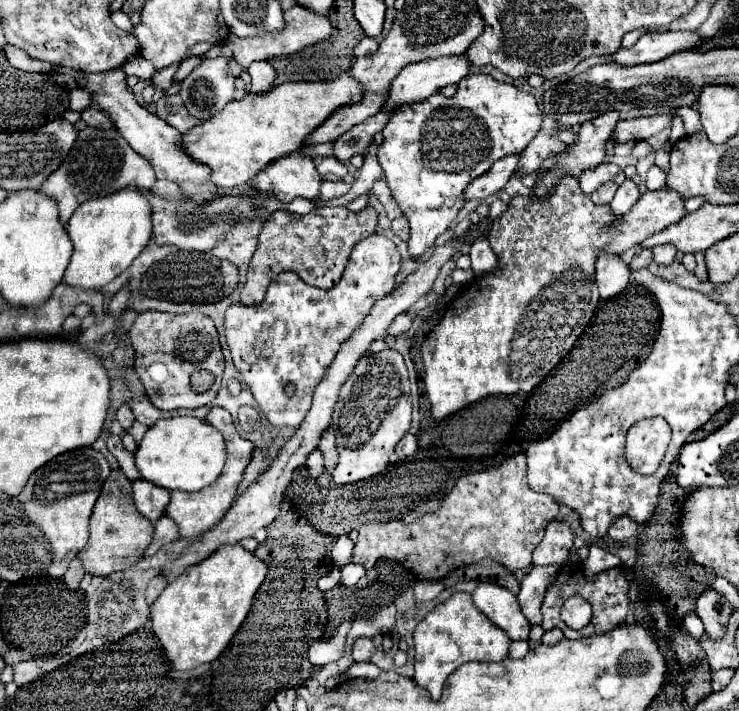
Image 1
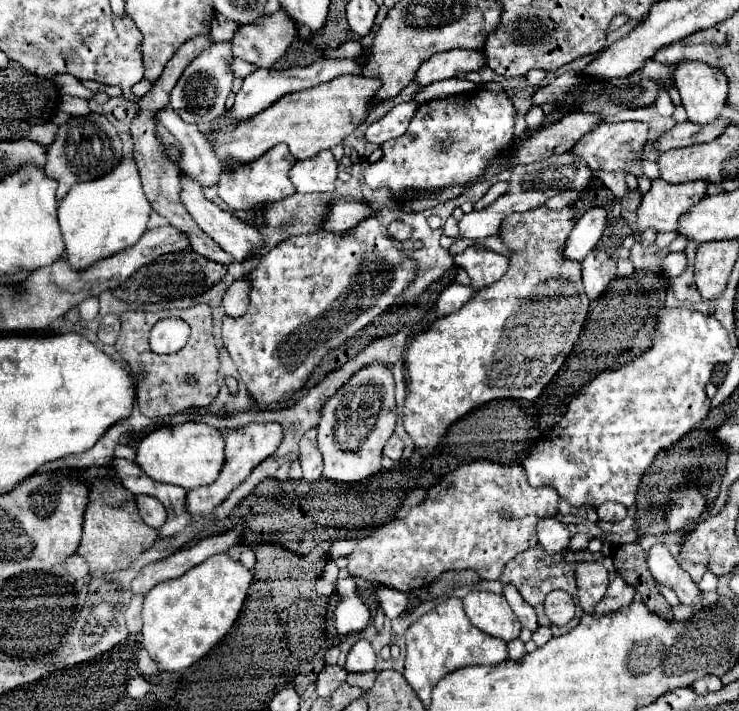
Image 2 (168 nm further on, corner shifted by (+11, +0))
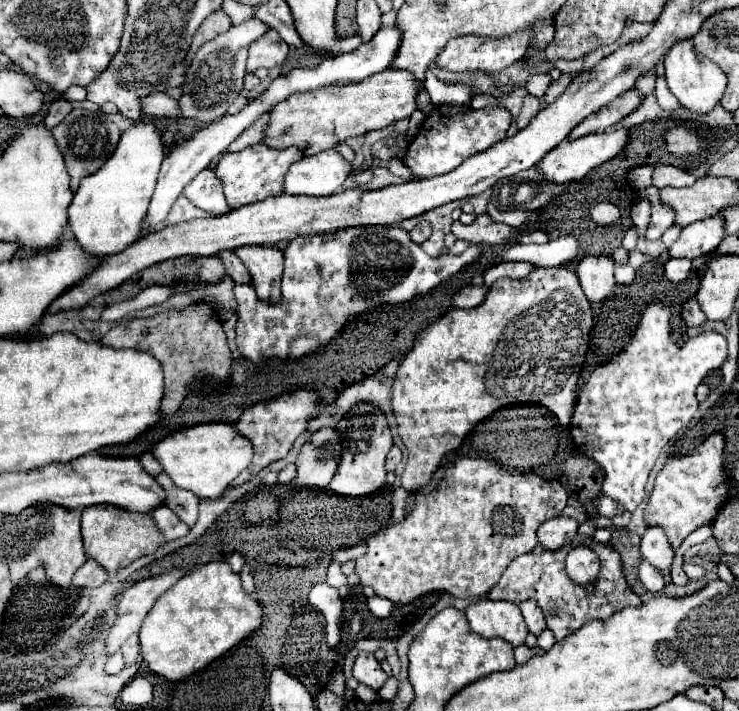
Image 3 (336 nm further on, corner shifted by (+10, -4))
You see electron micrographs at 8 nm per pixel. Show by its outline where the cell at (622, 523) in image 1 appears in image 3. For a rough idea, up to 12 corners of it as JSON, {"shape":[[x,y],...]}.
{"shape":[[604,494],[596,500],[602,516],[614,518],[624,512],[624,506]]}

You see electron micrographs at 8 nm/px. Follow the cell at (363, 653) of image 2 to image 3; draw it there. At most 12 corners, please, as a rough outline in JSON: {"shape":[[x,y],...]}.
{"shape":[[362,652],[354,678],[378,692],[388,676],[374,654]]}

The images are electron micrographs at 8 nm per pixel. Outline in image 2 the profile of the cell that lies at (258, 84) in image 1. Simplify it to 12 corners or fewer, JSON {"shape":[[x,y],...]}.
{"shape":[[317,60],[273,72],[243,78],[229,110],[247,120],[289,92],[339,74],[359,74],[355,60]]}

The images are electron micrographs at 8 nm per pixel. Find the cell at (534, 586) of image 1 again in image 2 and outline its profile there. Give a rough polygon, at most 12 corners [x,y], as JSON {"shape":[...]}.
{"shape":[[505,586],[503,596],[521,626],[535,632],[533,606],[521,598],[515,586]]}

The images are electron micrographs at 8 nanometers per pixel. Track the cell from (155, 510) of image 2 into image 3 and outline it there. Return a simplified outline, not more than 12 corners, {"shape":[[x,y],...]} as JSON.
{"shape":[[168,506],[152,512],[158,530],[166,540],[182,538],[190,532]]}

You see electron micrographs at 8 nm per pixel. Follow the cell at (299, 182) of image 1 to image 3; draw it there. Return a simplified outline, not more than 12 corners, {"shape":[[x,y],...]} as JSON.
{"shape":[[260,144],[216,168],[232,208],[282,194],[296,146]]}

